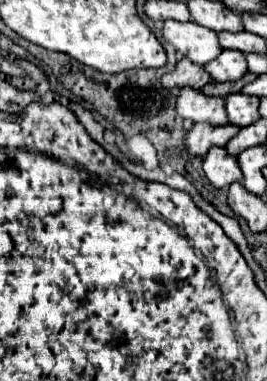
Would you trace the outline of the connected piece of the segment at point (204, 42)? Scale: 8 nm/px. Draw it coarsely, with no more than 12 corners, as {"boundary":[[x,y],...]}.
{"boundary":[[167,20],[163,36],[195,64],[223,50],[217,32]]}

